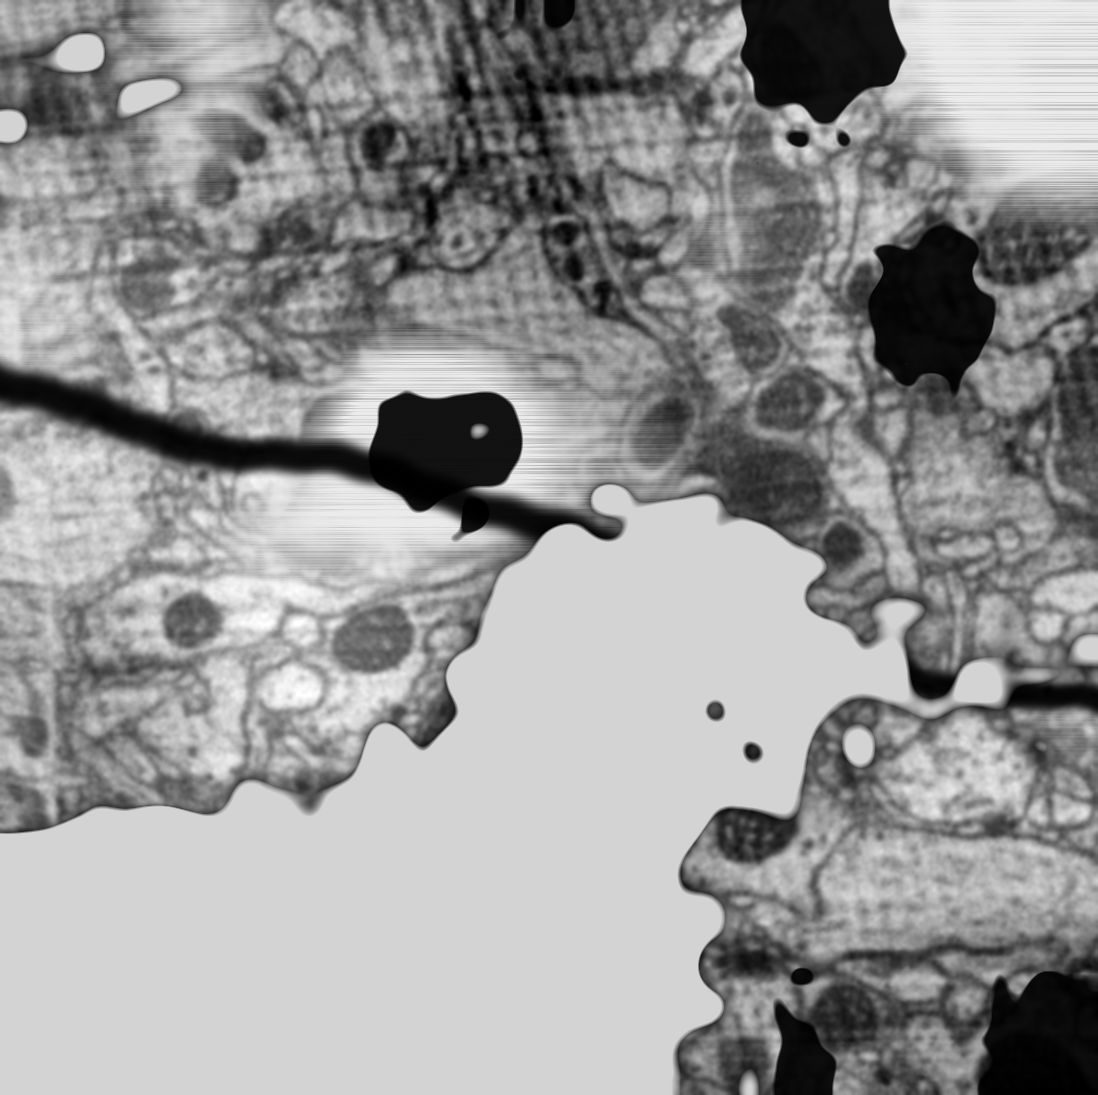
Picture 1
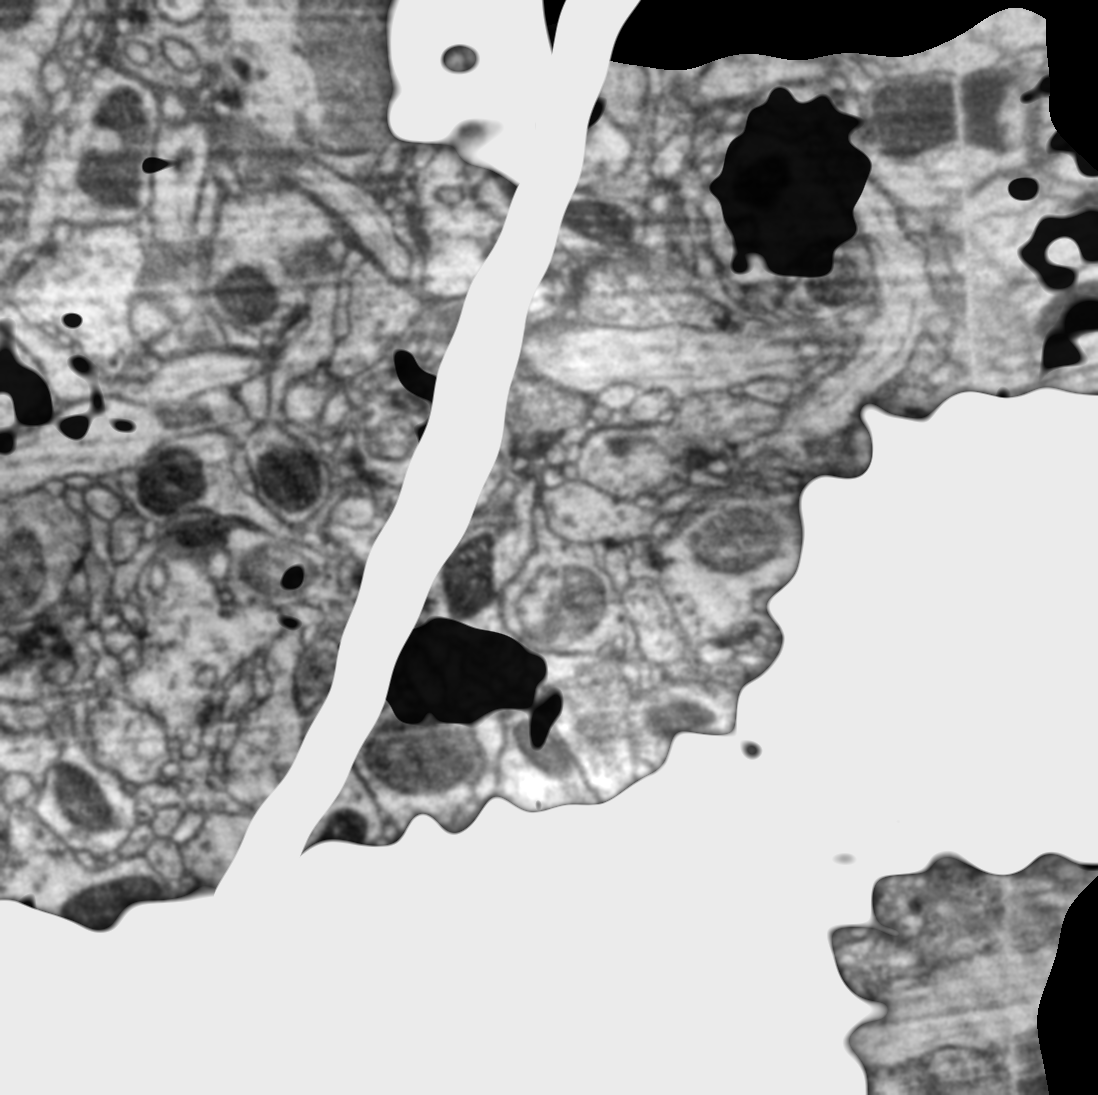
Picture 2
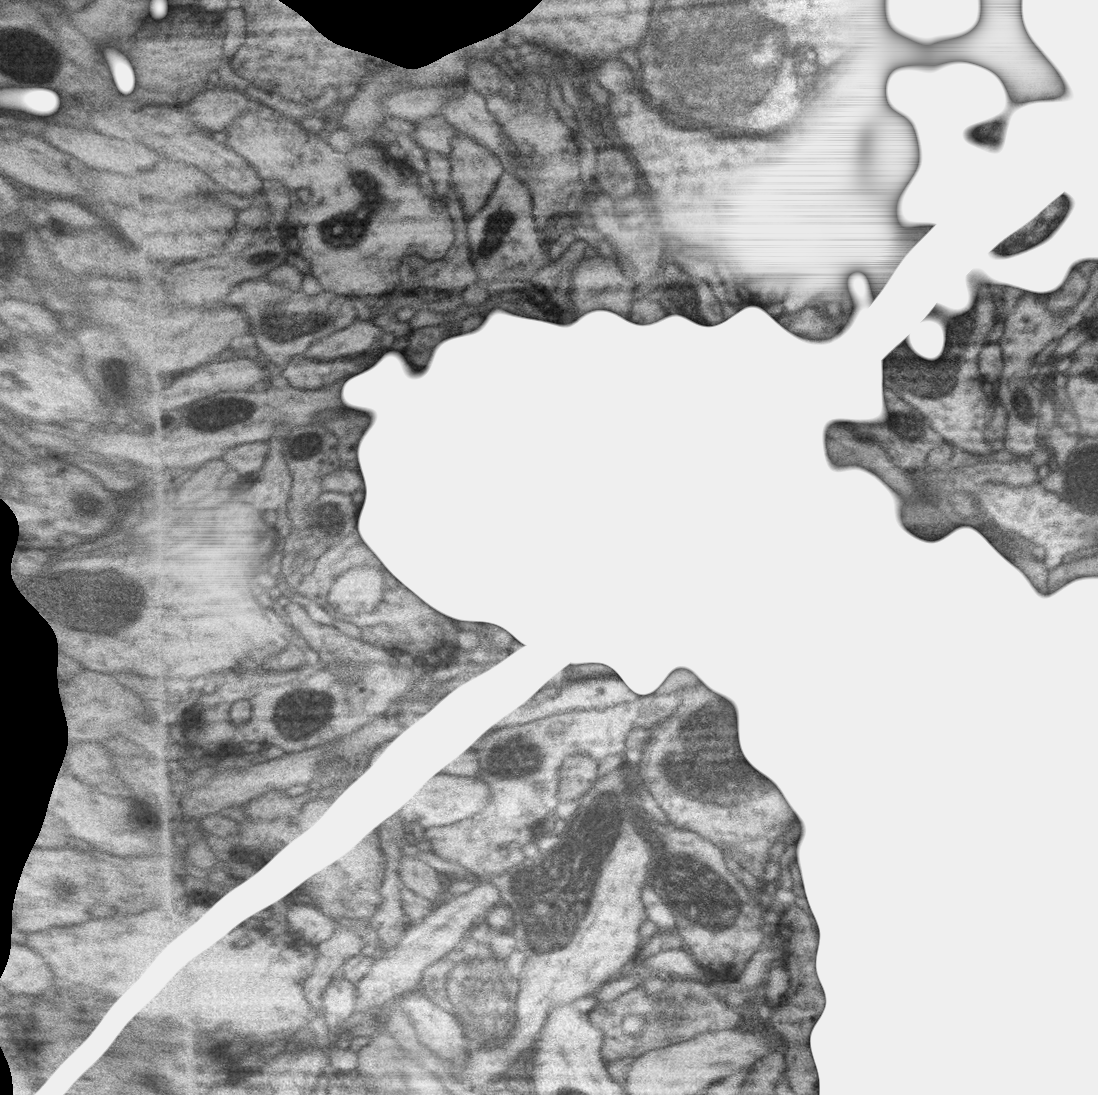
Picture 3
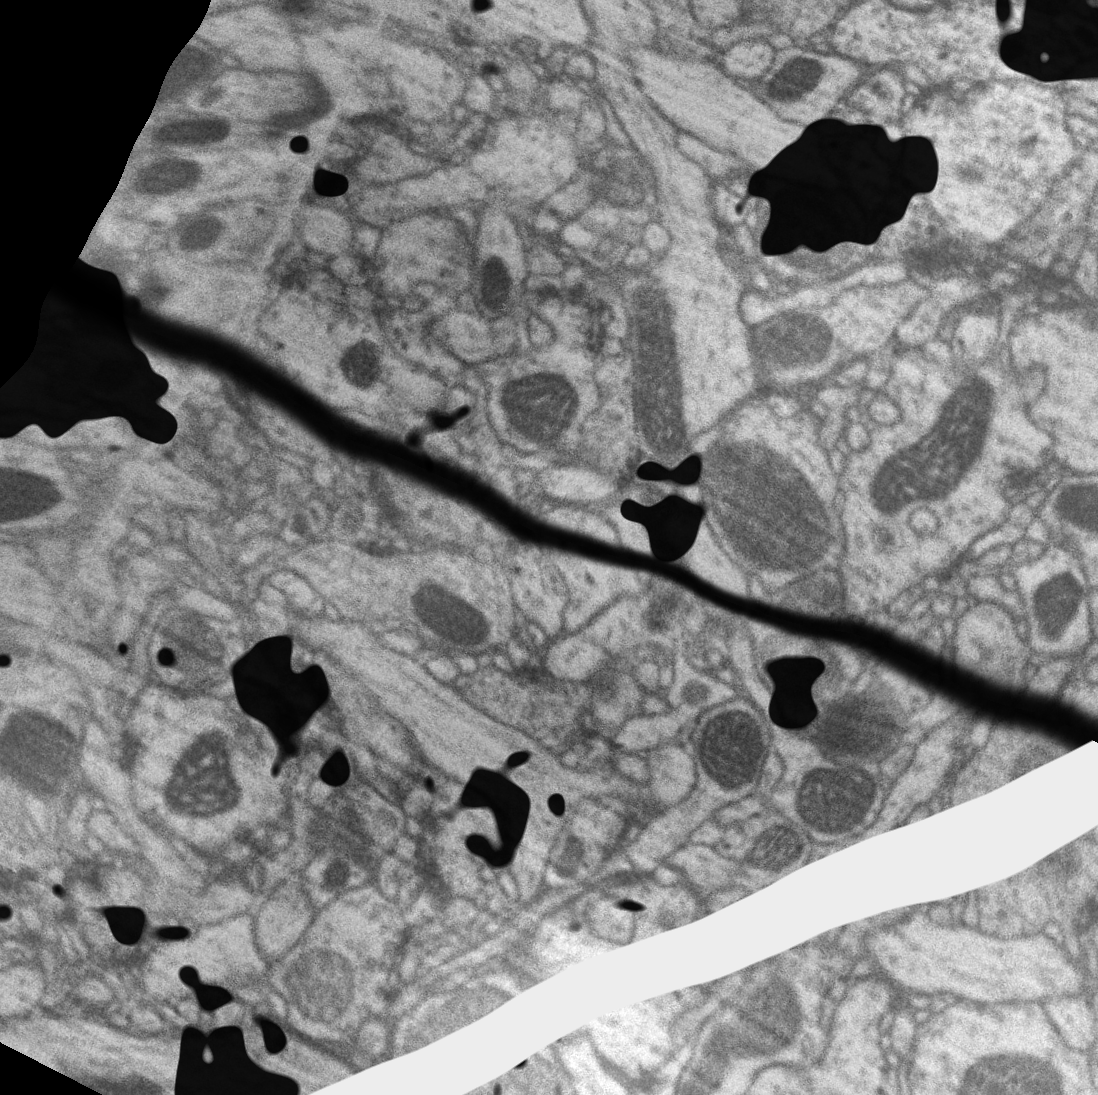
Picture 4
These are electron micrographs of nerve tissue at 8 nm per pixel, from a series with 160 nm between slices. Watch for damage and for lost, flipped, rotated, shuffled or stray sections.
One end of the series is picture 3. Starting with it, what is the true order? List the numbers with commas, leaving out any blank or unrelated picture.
3, 1, 4, 2

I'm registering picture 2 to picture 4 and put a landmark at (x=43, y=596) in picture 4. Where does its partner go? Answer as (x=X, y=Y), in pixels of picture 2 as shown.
(x=986, y=249)

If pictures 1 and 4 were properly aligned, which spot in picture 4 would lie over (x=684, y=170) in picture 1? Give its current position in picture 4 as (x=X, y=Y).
(x=658, y=1018)

